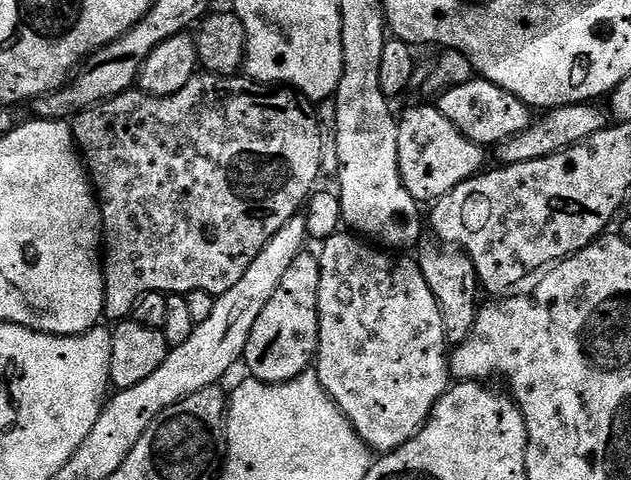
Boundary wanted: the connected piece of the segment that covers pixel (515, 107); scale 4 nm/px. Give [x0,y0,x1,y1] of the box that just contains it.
[435,79,535,147]

